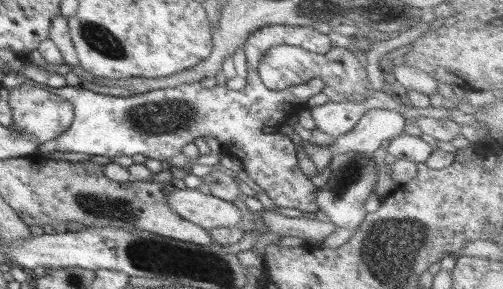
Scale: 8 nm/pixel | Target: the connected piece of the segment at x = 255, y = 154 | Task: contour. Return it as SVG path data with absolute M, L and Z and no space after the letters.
M262 26L244 42L247 76L245 85L237 91L221 85L207 90L198 82L190 82L173 88L117 97L95 93L80 85L59 87L55 90L57 96L73 107L72 121L58 138L37 147L35 154L44 156L53 152L74 152L112 159L140 154L145 159L164 164L196 138L211 137L219 142L225 154L241 162L245 174L276 207L315 213L317 208L313 199L316 187L297 167L294 146L280 132L263 133L262 128L287 123L295 108L305 104L311 95L324 92L325 86L318 78L283 90L269 90L263 86L257 74L258 62L267 50L279 45L296 46L319 54L325 54L332 48L327 35L311 26Z

